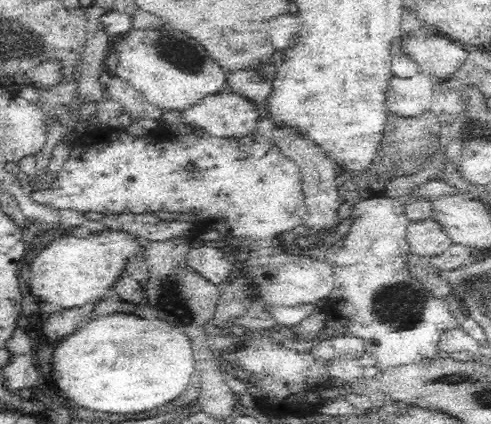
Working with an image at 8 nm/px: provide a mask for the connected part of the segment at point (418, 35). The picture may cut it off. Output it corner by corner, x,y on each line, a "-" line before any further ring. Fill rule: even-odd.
426,29
402,32
400,39
401,53
418,64
423,73
436,77
454,73
466,60
469,50

